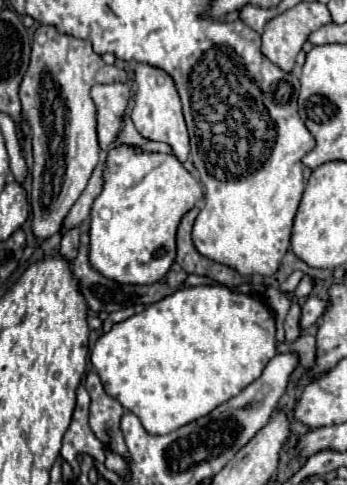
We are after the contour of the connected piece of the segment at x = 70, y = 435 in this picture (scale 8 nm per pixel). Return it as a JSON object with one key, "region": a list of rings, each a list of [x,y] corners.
{"region":[[[79,385],[77,387],[77,405],[75,405],[75,411],[73,411],[73,419],[71,419],[69,429],[63,435],[63,447],[61,447],[63,459],[67,459],[67,445],[73,445],[73,449],[77,453],[87,453],[99,463],[105,461],[105,447],[93,435],[93,431],[89,429],[89,423],[87,423],[89,401],[91,399],[87,395],[87,389],[83,385]]]}

